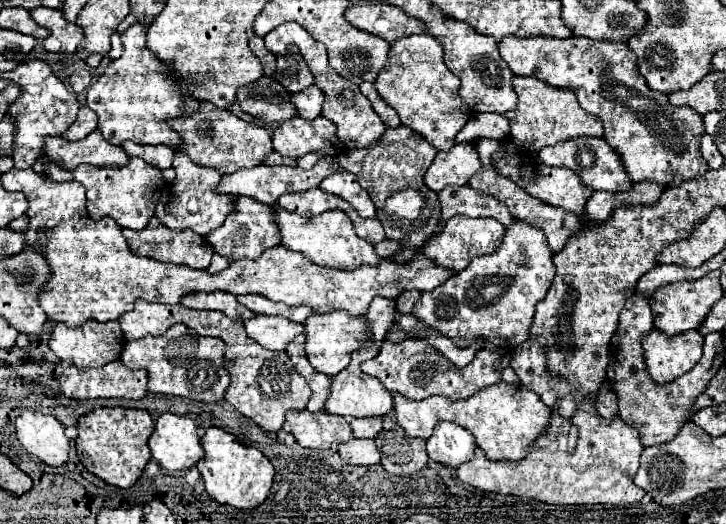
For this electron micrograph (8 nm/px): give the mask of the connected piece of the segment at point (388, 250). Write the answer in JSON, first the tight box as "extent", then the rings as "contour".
{"extent":[375,240,399,258],"contour":[[[383,240],[375,246],[375,252],[381,256],[381,258],[389,258],[391,254],[395,254],[399,250],[399,242],[393,242],[393,240]]]}

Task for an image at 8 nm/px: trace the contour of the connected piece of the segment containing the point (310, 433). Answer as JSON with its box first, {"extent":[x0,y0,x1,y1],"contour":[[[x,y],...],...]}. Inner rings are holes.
{"extent":[285,410,351,448],"contour":[[[287,410],[285,430],[295,436],[295,440],[305,448],[337,448],[351,440],[351,428],[343,416],[333,416],[327,412],[309,410]]]}

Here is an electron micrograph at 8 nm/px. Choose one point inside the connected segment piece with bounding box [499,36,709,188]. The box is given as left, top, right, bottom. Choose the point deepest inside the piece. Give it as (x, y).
(659, 142)

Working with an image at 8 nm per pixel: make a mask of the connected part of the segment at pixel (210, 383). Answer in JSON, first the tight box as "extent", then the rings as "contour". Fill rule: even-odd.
{"extent":[121,324,229,402],"contour":[[[175,324],[163,336],[145,336],[129,340],[121,354],[127,368],[145,368],[149,372],[147,390],[153,394],[175,394],[201,402],[219,402],[229,386],[229,374],[223,362],[221,338],[195,334],[189,326]]]}

